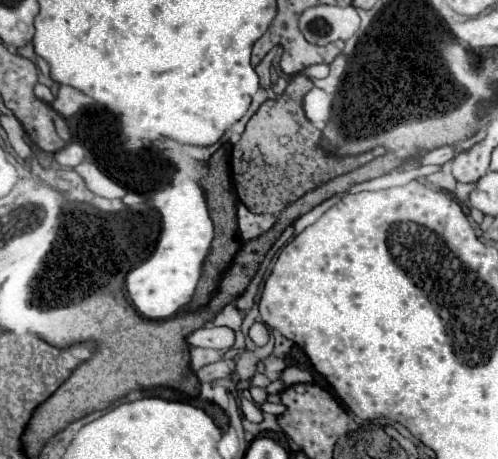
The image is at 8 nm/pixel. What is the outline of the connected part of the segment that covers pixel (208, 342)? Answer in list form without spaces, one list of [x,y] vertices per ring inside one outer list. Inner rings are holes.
[[[225,326],[198,329],[186,337],[189,348],[230,349],[234,341],[235,333],[232,333],[232,330]]]

